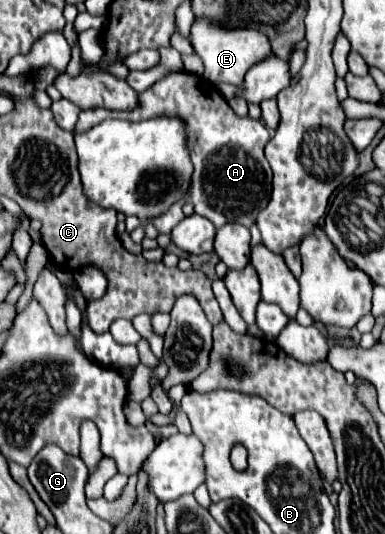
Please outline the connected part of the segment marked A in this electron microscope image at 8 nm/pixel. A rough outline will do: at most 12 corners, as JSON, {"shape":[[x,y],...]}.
{"shape":[[187,71],[105,119],[179,117],[193,161],[189,197],[215,227],[251,227],[271,199],[269,131]]}

